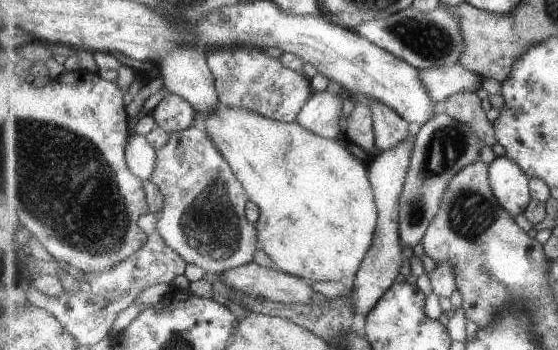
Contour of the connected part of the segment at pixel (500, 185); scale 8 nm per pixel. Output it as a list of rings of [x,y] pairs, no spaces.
[[[496,157],[490,163],[489,178],[500,205],[521,220],[525,208],[532,201],[529,177],[525,171],[512,158]]]

